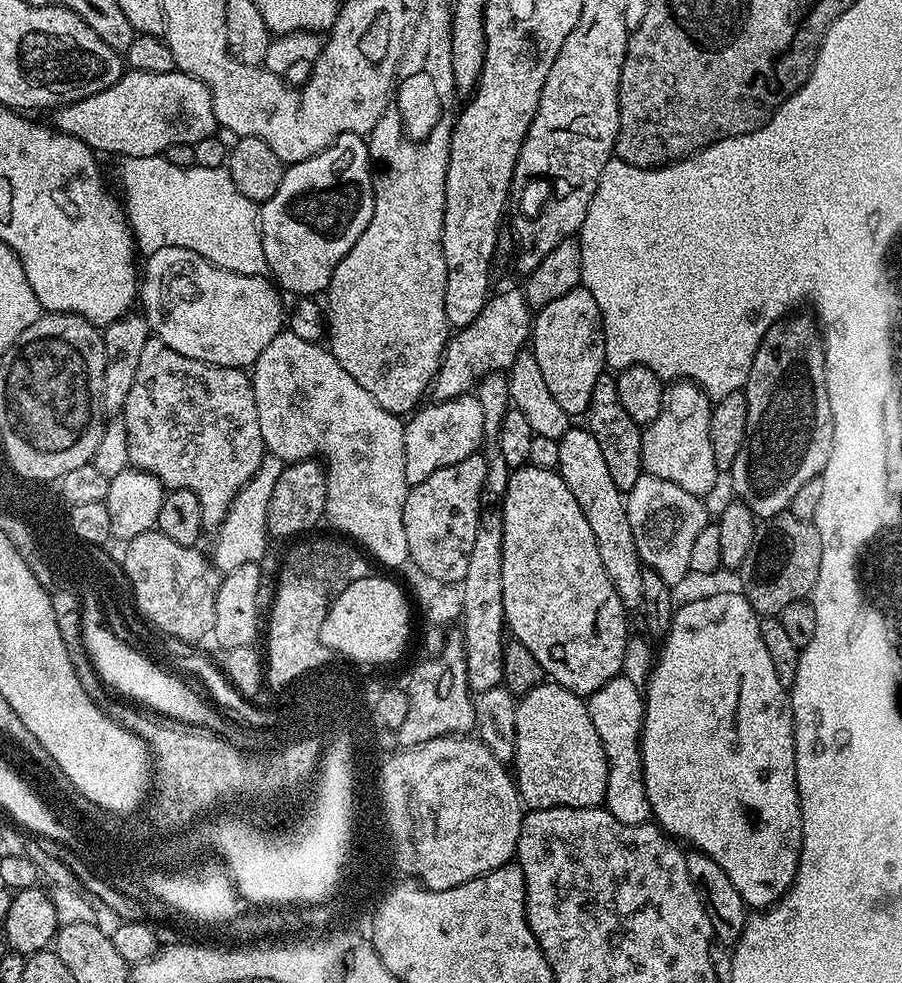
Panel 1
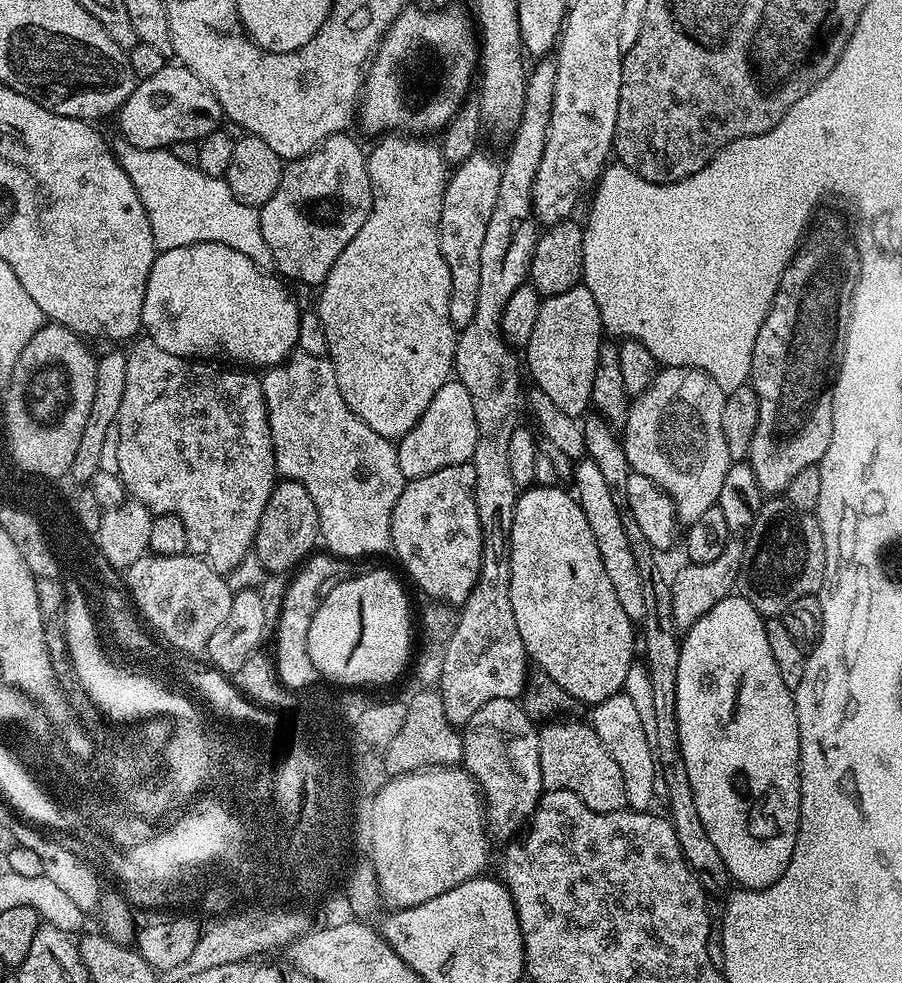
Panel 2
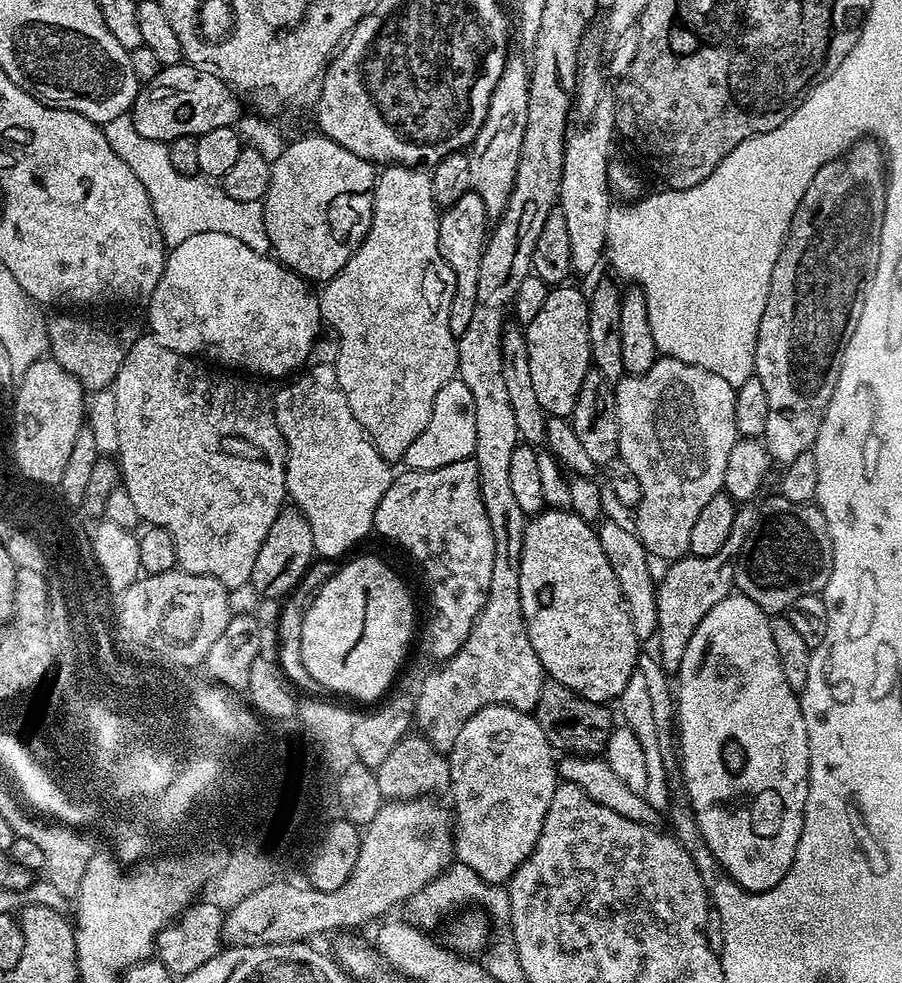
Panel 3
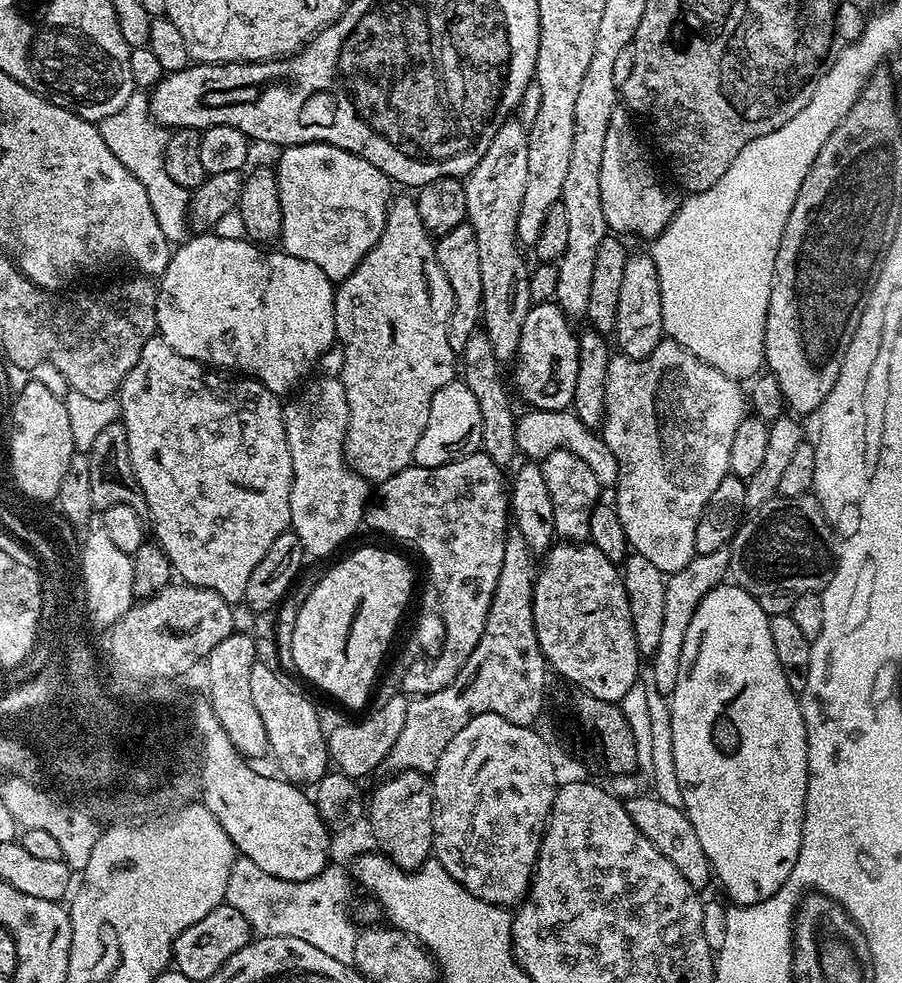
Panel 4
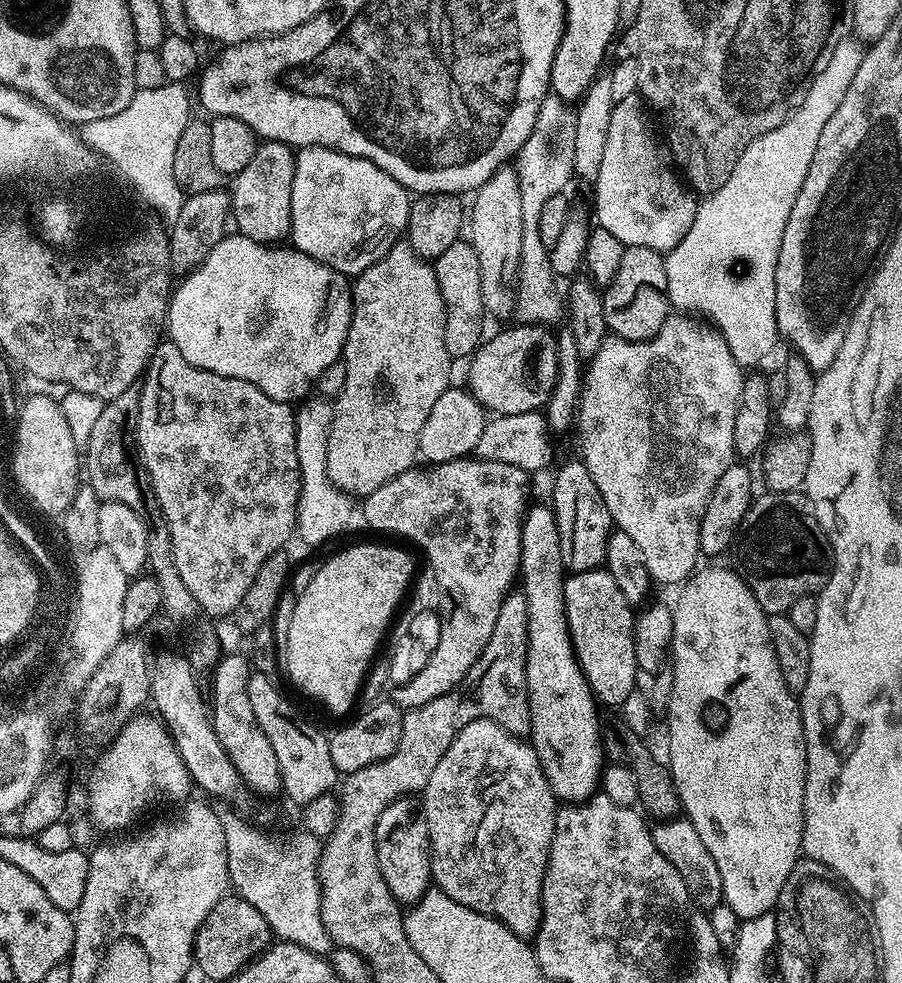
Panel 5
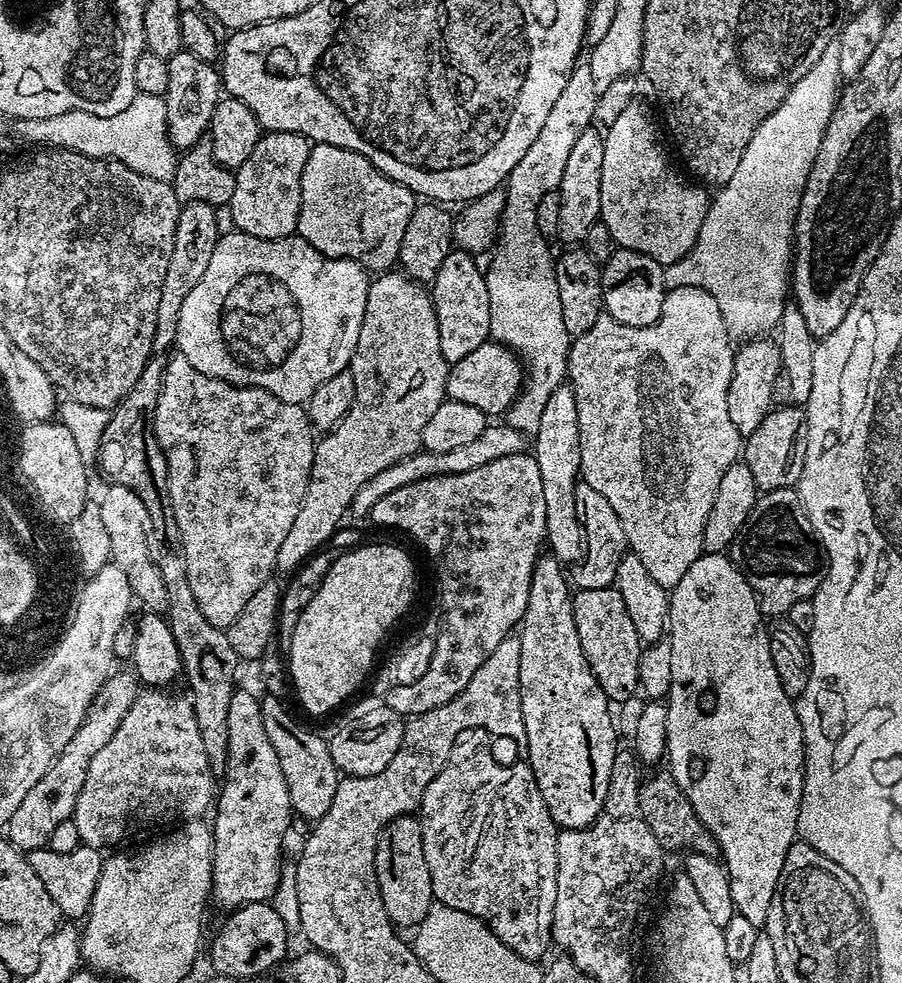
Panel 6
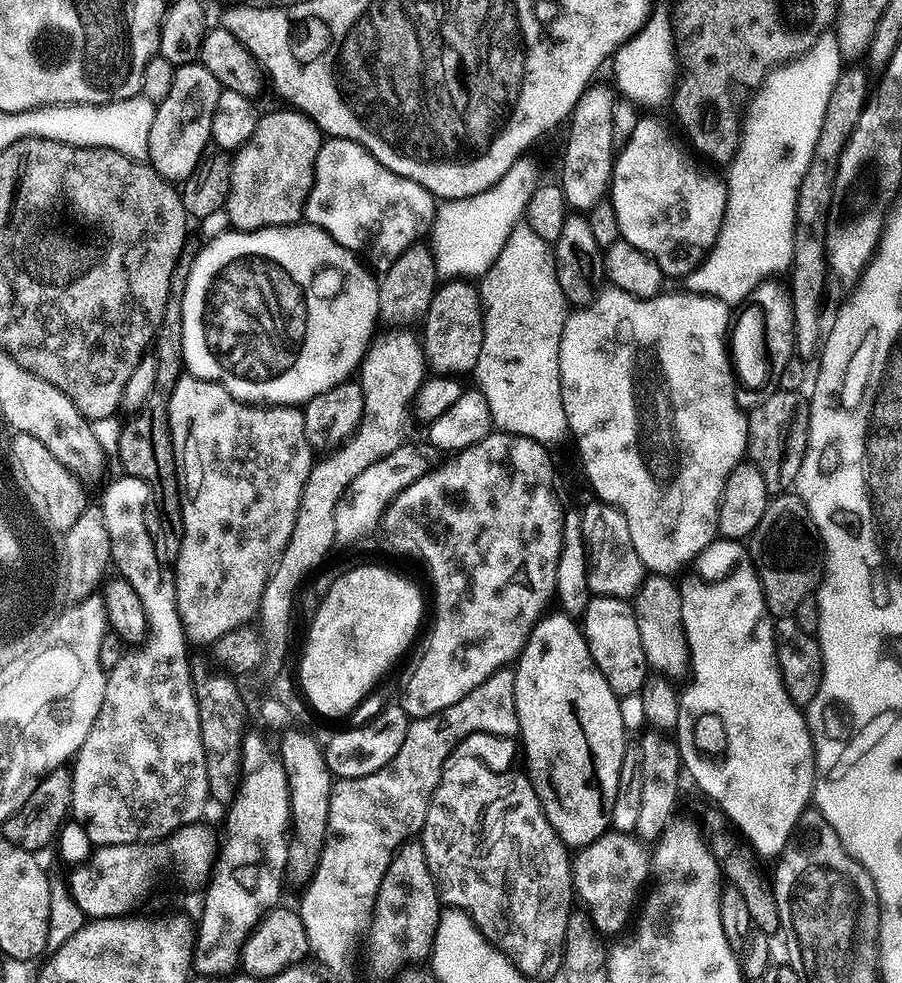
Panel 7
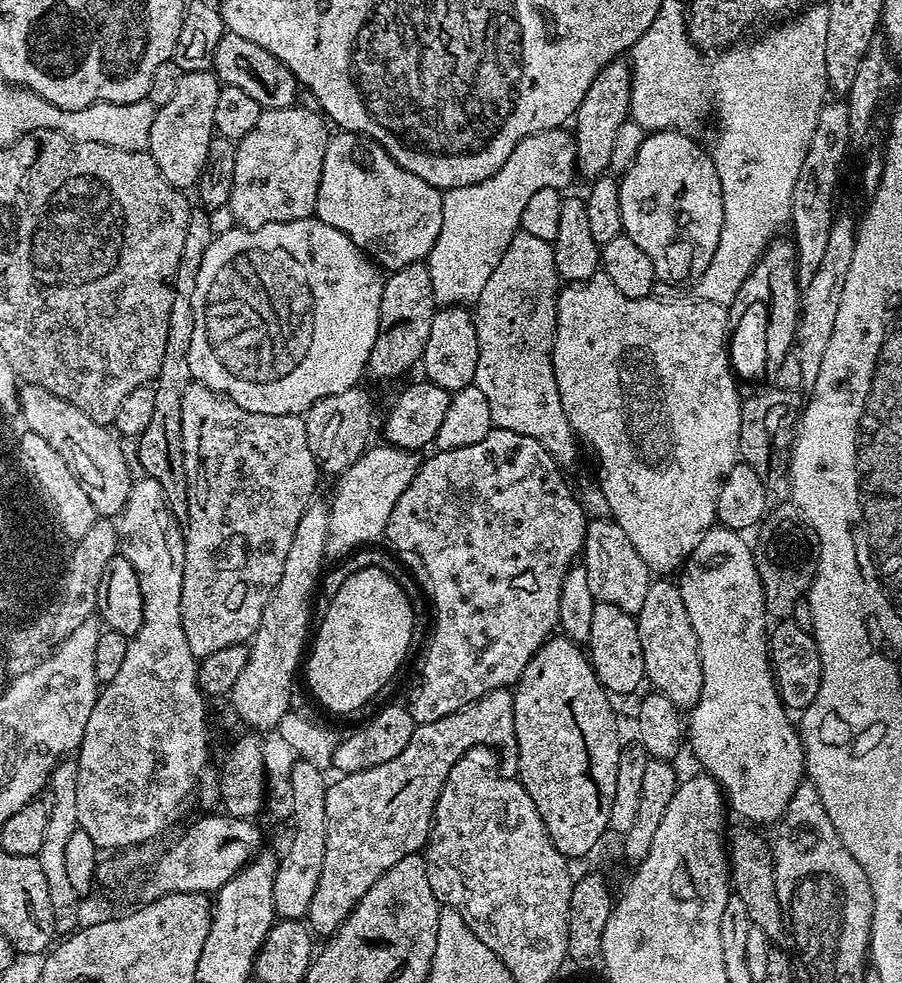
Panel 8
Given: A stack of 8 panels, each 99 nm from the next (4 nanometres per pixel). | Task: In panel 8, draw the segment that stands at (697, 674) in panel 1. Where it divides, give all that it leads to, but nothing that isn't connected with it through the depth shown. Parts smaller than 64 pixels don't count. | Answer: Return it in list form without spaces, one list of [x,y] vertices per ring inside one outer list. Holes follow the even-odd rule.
[[[713,526],[705,532],[694,550],[689,554],[686,567],[683,569],[684,577],[678,580],[682,602],[686,602],[686,614],[694,626],[694,634],[698,638],[698,650],[700,651],[700,661],[702,662],[702,694],[698,698],[696,705],[690,709],[686,716],[686,744],[692,747],[692,752],[696,755],[696,760],[701,764],[703,771],[712,776],[720,784],[720,791],[724,793],[727,803],[745,821],[753,825],[768,824],[779,821],[783,817],[786,806],[794,794],[796,787],[802,783],[806,776],[804,766],[804,741],[797,725],[788,721],[790,717],[789,709],[784,707],[780,701],[780,696],[776,692],[776,679],[772,677],[772,666],[768,655],[768,638],[770,635],[770,617],[764,611],[764,595],[762,594],[762,582],[758,578],[756,563],[752,557],[752,550],[749,541],[744,541],[739,531],[735,528],[723,526]]]

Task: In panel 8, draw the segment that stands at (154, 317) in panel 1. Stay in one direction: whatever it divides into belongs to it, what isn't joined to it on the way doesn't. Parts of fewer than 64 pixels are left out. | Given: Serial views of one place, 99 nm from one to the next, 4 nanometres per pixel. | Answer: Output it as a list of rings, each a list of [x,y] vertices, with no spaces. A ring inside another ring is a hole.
[[[315,218],[267,224],[261,228],[237,226],[229,232],[221,232],[213,239],[210,250],[206,250],[206,258],[202,258],[202,270],[198,270],[198,282],[194,290],[194,338],[190,338],[187,371],[195,383],[205,384],[211,392],[227,396],[242,406],[242,410],[287,416],[303,414],[310,406],[314,406],[314,402],[330,394],[342,394],[342,390],[350,390],[361,383],[360,375],[361,378],[365,375],[368,359],[379,334],[379,303],[384,281],[381,269],[373,263],[367,252],[350,242],[342,230],[334,230],[334,226],[326,226],[326,222]]]

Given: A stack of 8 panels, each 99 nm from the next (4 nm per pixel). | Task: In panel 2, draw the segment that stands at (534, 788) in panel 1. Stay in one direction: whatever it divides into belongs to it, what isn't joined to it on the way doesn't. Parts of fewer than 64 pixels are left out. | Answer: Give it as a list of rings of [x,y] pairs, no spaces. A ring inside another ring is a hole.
[[[568,720],[565,724],[548,722],[539,729],[538,754],[542,766],[542,782],[547,790],[570,790],[595,812],[625,811],[624,783],[618,762],[610,758],[610,750],[602,746],[591,723],[579,724]]]

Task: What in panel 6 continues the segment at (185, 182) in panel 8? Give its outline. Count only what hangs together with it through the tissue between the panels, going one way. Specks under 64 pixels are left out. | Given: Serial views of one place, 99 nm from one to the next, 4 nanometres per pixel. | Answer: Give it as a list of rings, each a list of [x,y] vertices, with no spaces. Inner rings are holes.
[[[187,50],[174,54],[168,60],[170,66],[170,86],[164,95],[166,106],[166,126],[173,148],[187,150],[198,141],[205,139],[210,118],[222,99],[222,81],[215,63],[194,58]]]

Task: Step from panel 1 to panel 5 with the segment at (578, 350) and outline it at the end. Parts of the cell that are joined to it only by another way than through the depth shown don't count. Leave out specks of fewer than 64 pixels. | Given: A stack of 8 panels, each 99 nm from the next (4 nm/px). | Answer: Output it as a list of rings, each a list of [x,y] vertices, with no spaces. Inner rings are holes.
[[[523,322],[513,325],[513,328],[502,329],[497,336],[489,335],[472,353],[472,365],[468,368],[467,391],[485,410],[497,416],[541,411],[554,390],[558,370],[553,329],[543,324]]]

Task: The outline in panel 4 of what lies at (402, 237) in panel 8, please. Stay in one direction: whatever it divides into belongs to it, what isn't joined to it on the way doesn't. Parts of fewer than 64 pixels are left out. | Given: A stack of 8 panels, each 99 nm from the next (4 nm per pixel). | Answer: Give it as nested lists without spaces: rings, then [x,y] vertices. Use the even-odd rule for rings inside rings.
[[[294,144],[285,147],[281,152],[284,153],[281,154],[280,161],[274,164],[274,171],[278,178],[278,194],[282,202],[282,230],[279,243],[282,245],[283,251],[289,252],[294,258],[302,258],[302,262],[314,262],[314,266],[318,266],[318,270],[322,270],[322,274],[326,274],[326,278],[330,278],[333,282],[345,280],[358,266],[358,262],[362,262],[362,258],[366,258],[368,251],[376,245],[378,238],[384,232],[388,217],[388,205],[394,199],[393,181],[389,180],[386,174],[382,174],[382,170],[378,170],[378,166],[370,166],[370,162],[366,162],[333,144]]]

